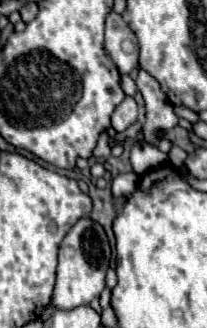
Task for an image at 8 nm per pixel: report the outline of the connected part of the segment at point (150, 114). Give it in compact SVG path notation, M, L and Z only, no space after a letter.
M140 70L136 78L138 90L144 96L146 120L143 128L144 139L152 144L157 145L158 139L154 135L157 130L162 128L172 128L176 124L172 106L166 104L166 96L162 94L162 88L158 82L144 70Z

